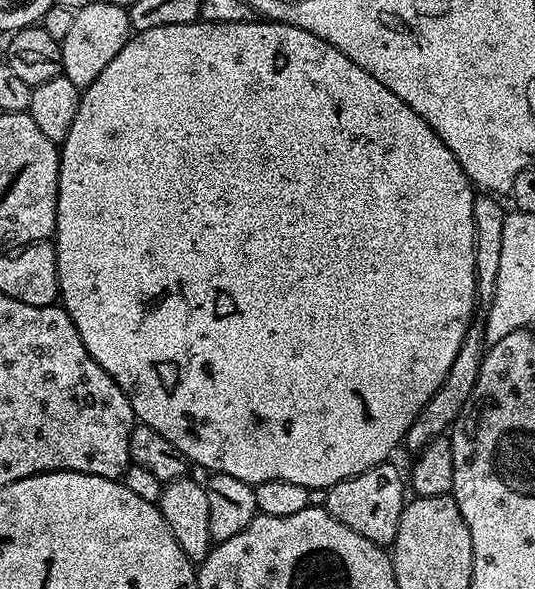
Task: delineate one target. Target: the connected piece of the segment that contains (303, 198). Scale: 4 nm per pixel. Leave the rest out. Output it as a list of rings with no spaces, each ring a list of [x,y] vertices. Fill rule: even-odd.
[[[266,19],[245,23],[205,23],[198,20],[177,27],[153,27],[128,37],[125,47],[117,51],[117,59],[113,59],[113,63],[109,63],[109,67],[105,67],[105,71],[101,71],[101,75],[97,75],[97,79],[93,79],[93,83],[82,90],[77,115],[73,115],[73,127],[69,127],[69,135],[61,143],[57,219],[53,234],[59,297],[69,319],[73,319],[77,327],[77,335],[81,335],[81,343],[85,343],[85,351],[89,351],[89,355],[93,355],[93,359],[105,367],[117,387],[125,391],[136,418],[142,424],[153,427],[157,435],[165,435],[165,439],[169,439],[169,443],[173,443],[173,447],[177,447],[177,451],[181,451],[181,455],[192,466],[200,465],[211,473],[233,475],[233,479],[241,479],[252,487],[269,479],[285,479],[285,483],[297,483],[308,491],[326,491],[353,475],[361,475],[361,471],[384,464],[390,458],[387,456],[398,445],[404,444],[409,427],[429,403],[437,387],[441,387],[445,375],[449,375],[449,367],[453,367],[453,359],[457,359],[457,351],[461,351],[461,343],[473,327],[471,316],[477,306],[473,223],[475,195],[471,181],[465,171],[461,171],[461,163],[457,163],[453,151],[441,143],[433,127],[429,127],[429,123],[425,123],[425,119],[421,119],[421,115],[417,115],[409,103],[397,99],[397,95],[393,95],[385,83],[377,83],[369,71],[357,67],[353,59],[341,55],[341,51],[325,43],[325,39],[317,39],[315,33],[305,31],[299,25],[283,25],[279,21]]]

